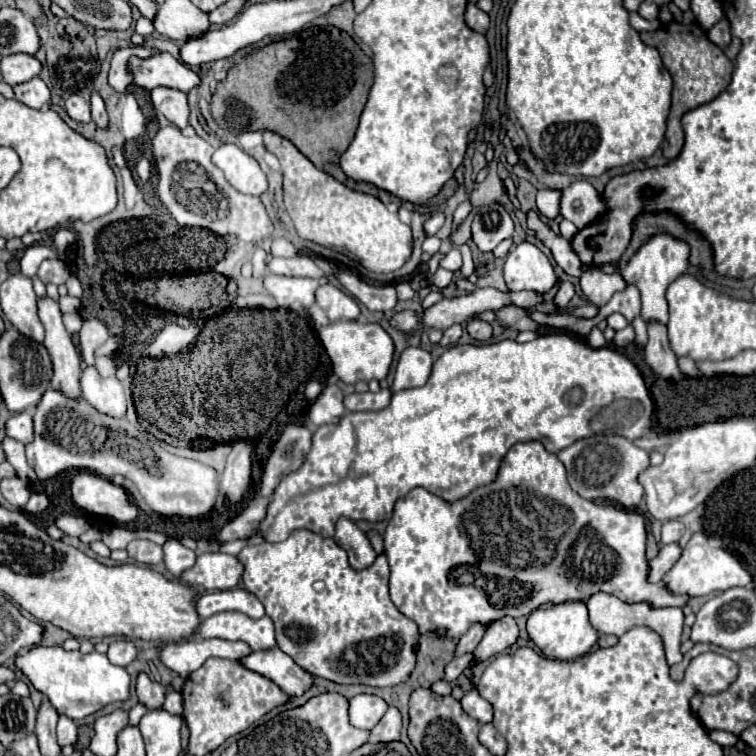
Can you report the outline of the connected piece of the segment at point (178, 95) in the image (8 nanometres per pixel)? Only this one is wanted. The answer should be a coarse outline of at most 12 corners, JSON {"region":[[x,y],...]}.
{"region":[[152,89],[152,105],[176,127],[188,125],[186,93]]}

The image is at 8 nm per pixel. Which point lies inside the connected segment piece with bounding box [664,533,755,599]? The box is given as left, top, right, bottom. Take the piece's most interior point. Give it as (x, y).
(702, 570)

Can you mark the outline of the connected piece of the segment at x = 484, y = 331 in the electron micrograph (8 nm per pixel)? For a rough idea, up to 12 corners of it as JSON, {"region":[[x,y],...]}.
{"region":[[482,319],[468,321],[470,337],[488,341],[492,337],[492,325],[488,325]]}

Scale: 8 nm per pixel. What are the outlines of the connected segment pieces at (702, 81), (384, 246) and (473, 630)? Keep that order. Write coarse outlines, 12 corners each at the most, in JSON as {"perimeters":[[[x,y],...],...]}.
{"perimeters":[[[670,23],[640,37],[674,79],[664,157],[684,145],[682,115],[712,101],[734,65],[706,29]],[[262,137],[282,165],[302,239],[390,273],[412,231],[378,197],[320,171],[288,139]],[[470,627],[460,637],[454,655],[472,653],[480,643],[486,627]]]}

